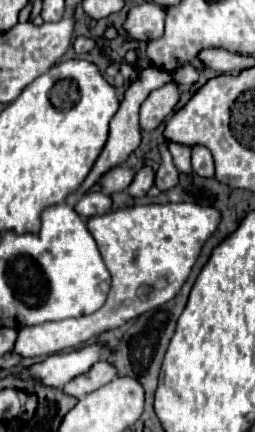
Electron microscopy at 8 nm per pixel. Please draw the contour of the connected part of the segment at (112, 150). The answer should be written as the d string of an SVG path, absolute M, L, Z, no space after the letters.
M147 68L147 70L141 70L139 72L139 76L137 76L137 80L129 86L129 90L125 92L125 96L123 96L123 100L121 100L121 106L119 106L119 110L117 110L117 114L113 116L113 120L111 120L111 124L109 124L109 138L107 138L107 144L105 144L105 148L103 148L103 152L101 152L101 156L97 158L97 162L95 162L95 166L91 168L91 172L89 172L89 176L85 178L85 182L79 186L79 190L77 190L77 194L85 194L85 192L89 192L99 180L101 180L101 176L103 174L107 174L111 168L115 168L115 166L121 166L127 158L129 158L129 154L133 152L133 150L137 150L139 148L139 144L141 144L141 126L139 126L139 106L143 104L143 100L149 96L149 92L151 90L155 90L155 88L159 88L159 86L163 86L165 82L169 82L171 80L171 74L167 74L167 72L161 72L159 68Z

